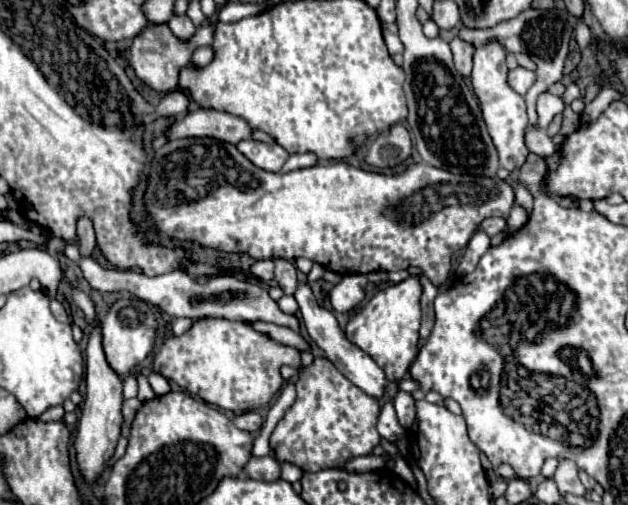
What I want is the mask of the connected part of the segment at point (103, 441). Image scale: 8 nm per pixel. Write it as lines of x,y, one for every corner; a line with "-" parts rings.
99,324
93,326
87,342
87,372
85,372
85,382
87,382
87,394
79,418
79,428
77,428
77,438
75,438
75,448
77,448
77,462
81,468
81,474
87,480
95,480
99,474
103,474
107,460
115,452
117,440
121,436
121,424
123,424
123,414
121,414
121,404
123,404
123,380
111,366
107,366
107,358
103,358
103,344
101,344
101,334
99,334

